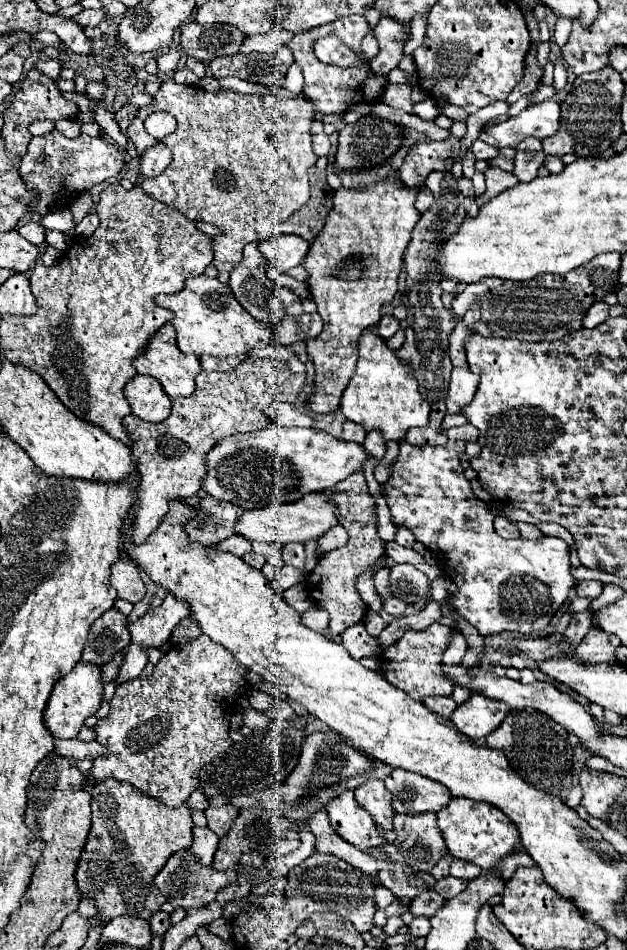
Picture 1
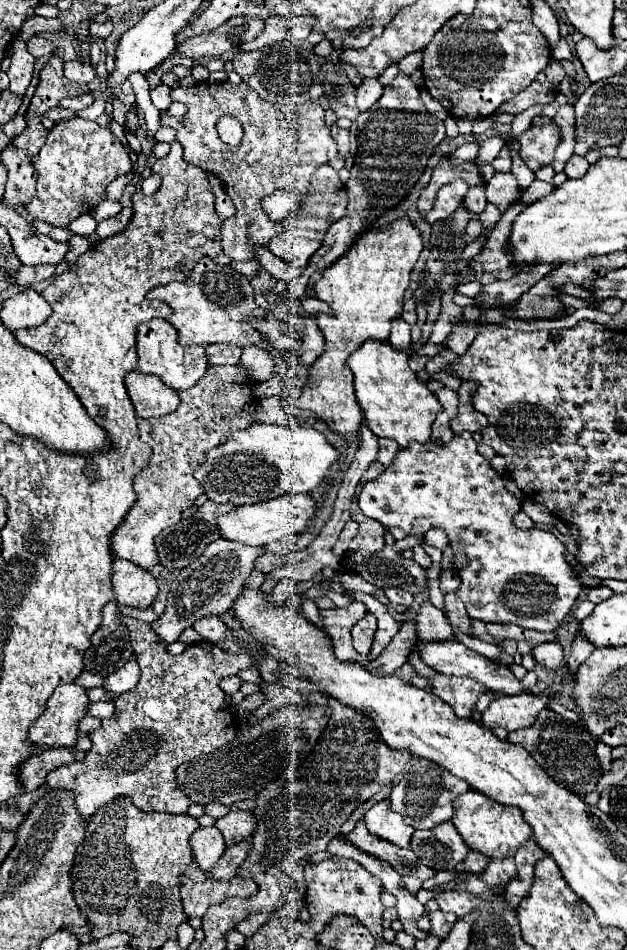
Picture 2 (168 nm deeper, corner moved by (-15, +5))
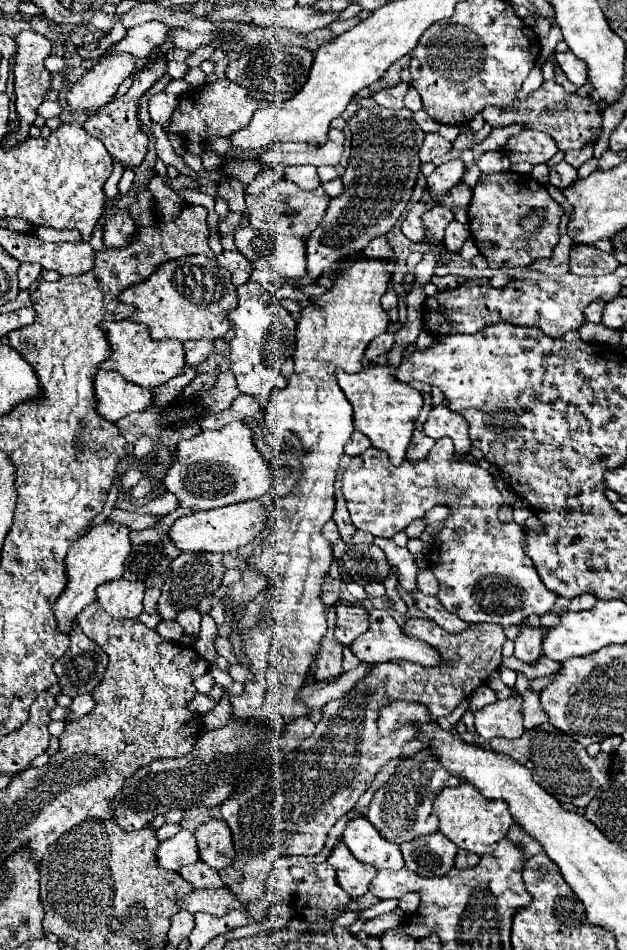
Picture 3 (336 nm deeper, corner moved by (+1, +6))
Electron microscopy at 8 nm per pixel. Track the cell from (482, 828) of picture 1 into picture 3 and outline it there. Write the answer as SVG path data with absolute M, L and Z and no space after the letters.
M460 783L458 787L446 787L436 797L434 811L440 817L440 833L444 833L460 849L466 849L478 855L492 853L496 845L506 837L510 825L514 823L508 811L508 805L504 801L500 799L492 801L482 797L482 793L470 783Z

